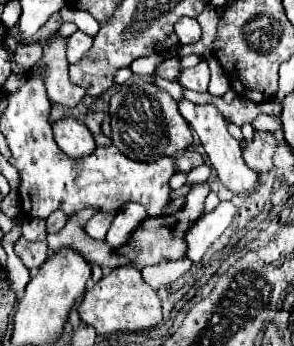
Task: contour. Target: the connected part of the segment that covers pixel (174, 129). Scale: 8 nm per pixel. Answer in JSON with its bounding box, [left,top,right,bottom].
[110,83,192,161]

